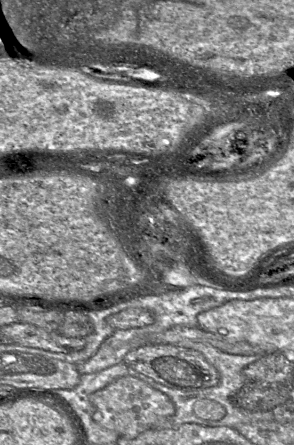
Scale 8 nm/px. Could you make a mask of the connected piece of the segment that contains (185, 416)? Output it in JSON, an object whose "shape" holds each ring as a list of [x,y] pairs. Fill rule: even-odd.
{"shape":[[[182,341],[177,344],[172,344],[176,346],[182,346],[185,348],[191,348],[196,351],[199,351],[204,355],[204,357],[217,369],[217,371],[220,374],[220,381],[217,385],[208,387],[202,390],[179,390],[179,389],[173,389],[167,386],[164,386],[153,379],[151,379],[148,376],[145,376],[141,373],[138,373],[136,371],[131,370],[131,375],[127,376],[135,376],[138,379],[144,381],[148,385],[150,385],[152,388],[164,393],[167,395],[172,402],[174,403],[175,406],[175,413],[174,415],[170,416],[169,418],[166,419],[160,419],[153,428],[156,429],[172,429],[172,428],[177,428],[183,424],[186,423],[196,423],[202,426],[209,426],[209,427],[218,427],[218,426],[228,426],[231,428],[236,428],[236,426],[241,426],[246,423],[251,423],[251,422],[261,422],[261,421],[273,421],[274,420],[274,415],[272,410],[268,411],[248,411],[243,408],[240,408],[239,406],[233,404],[233,396],[244,386],[244,376],[243,376],[243,369],[257,361],[259,358],[261,358],[264,355],[235,355],[235,354],[230,354],[227,352],[224,352],[216,347],[213,347],[209,344],[205,343],[196,343],[193,341]]]}

